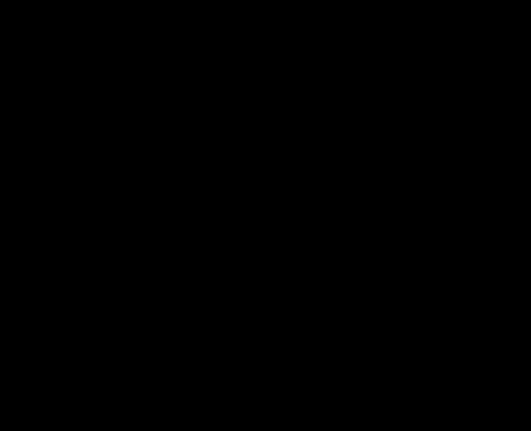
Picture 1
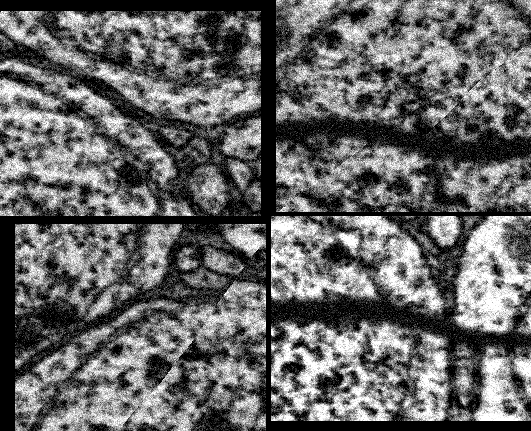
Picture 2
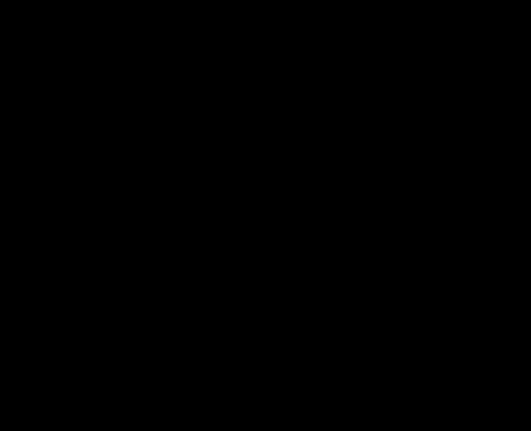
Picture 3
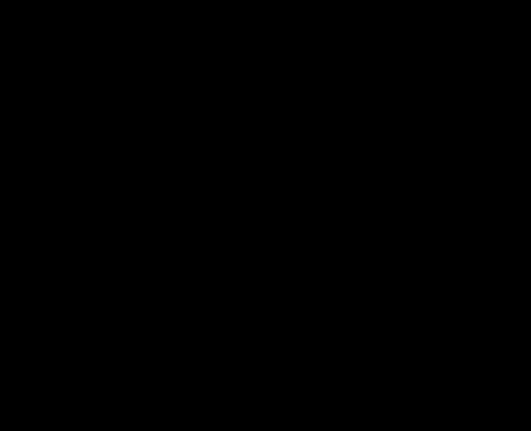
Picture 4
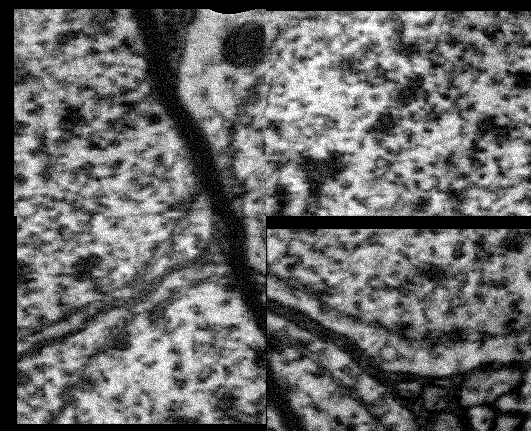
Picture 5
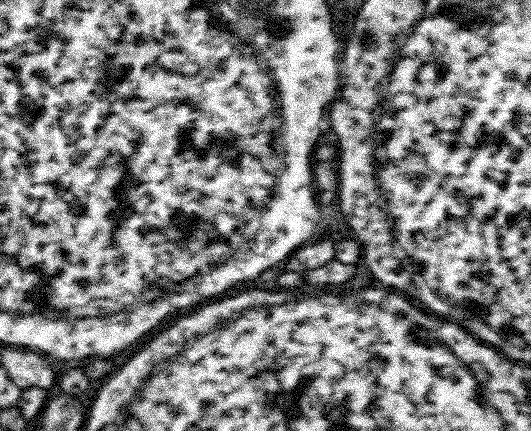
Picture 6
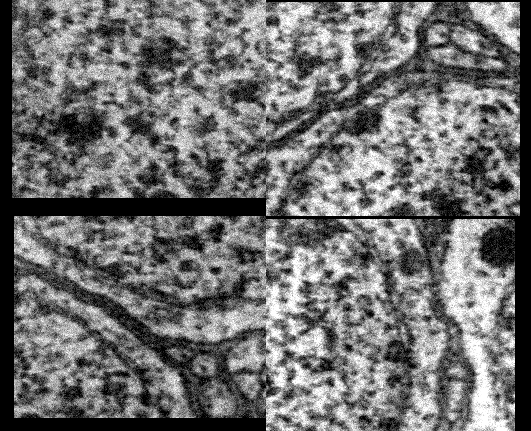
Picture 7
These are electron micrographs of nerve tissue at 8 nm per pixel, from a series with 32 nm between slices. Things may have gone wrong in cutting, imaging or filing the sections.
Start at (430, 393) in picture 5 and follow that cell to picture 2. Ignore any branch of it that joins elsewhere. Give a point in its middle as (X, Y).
(199, 150)

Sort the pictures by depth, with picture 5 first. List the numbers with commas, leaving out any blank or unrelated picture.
5, 7, 6, 2

